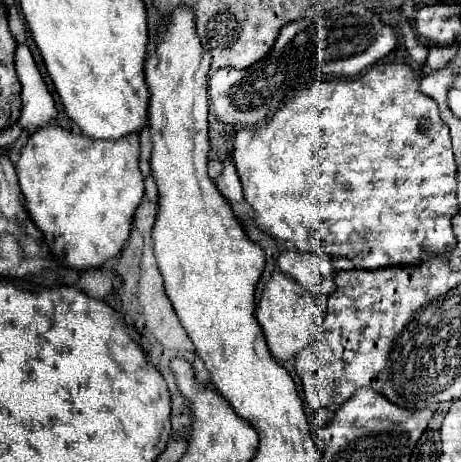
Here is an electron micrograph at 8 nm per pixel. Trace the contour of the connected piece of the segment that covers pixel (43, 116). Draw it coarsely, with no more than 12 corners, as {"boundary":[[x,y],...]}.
{"boundary":[[26,44],[16,48],[22,128],[48,126],[54,98]]}

